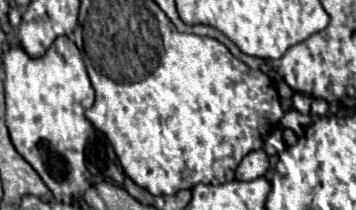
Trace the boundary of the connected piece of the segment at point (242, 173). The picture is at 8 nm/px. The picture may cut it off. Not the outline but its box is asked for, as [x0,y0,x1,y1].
[237,149,269,181]

